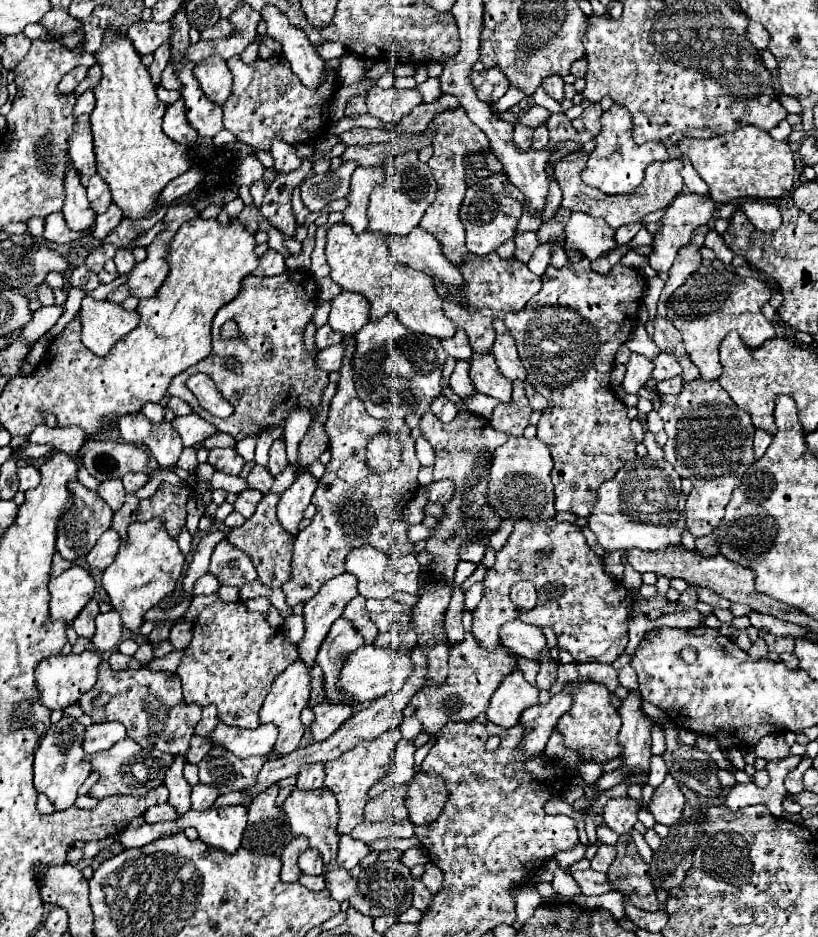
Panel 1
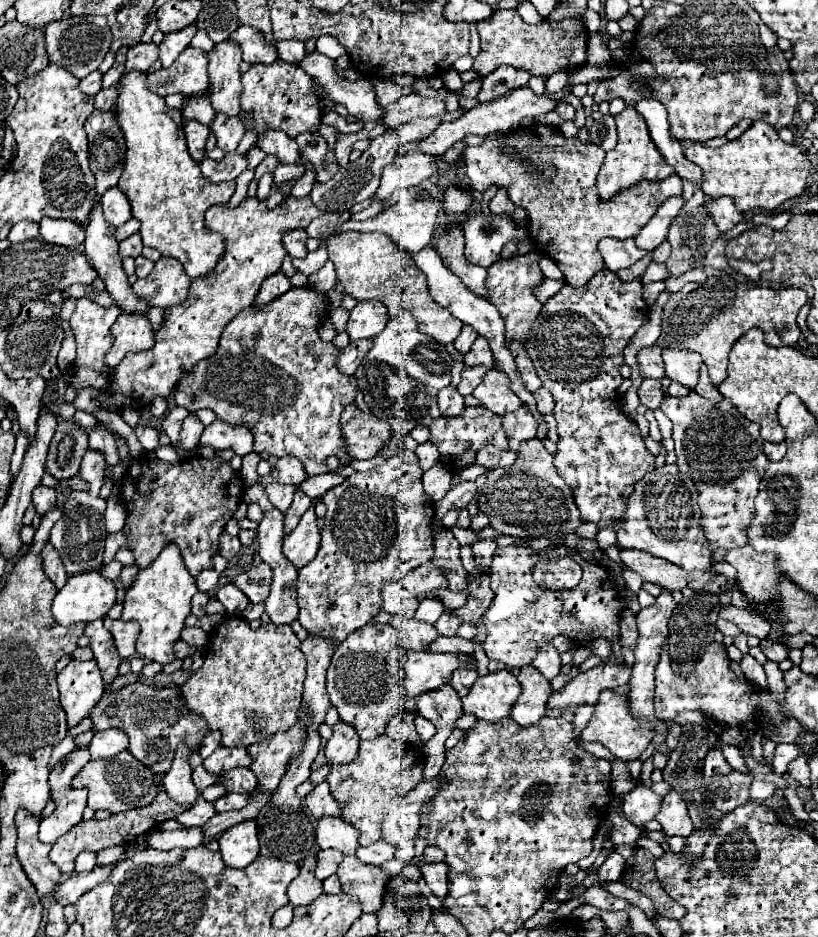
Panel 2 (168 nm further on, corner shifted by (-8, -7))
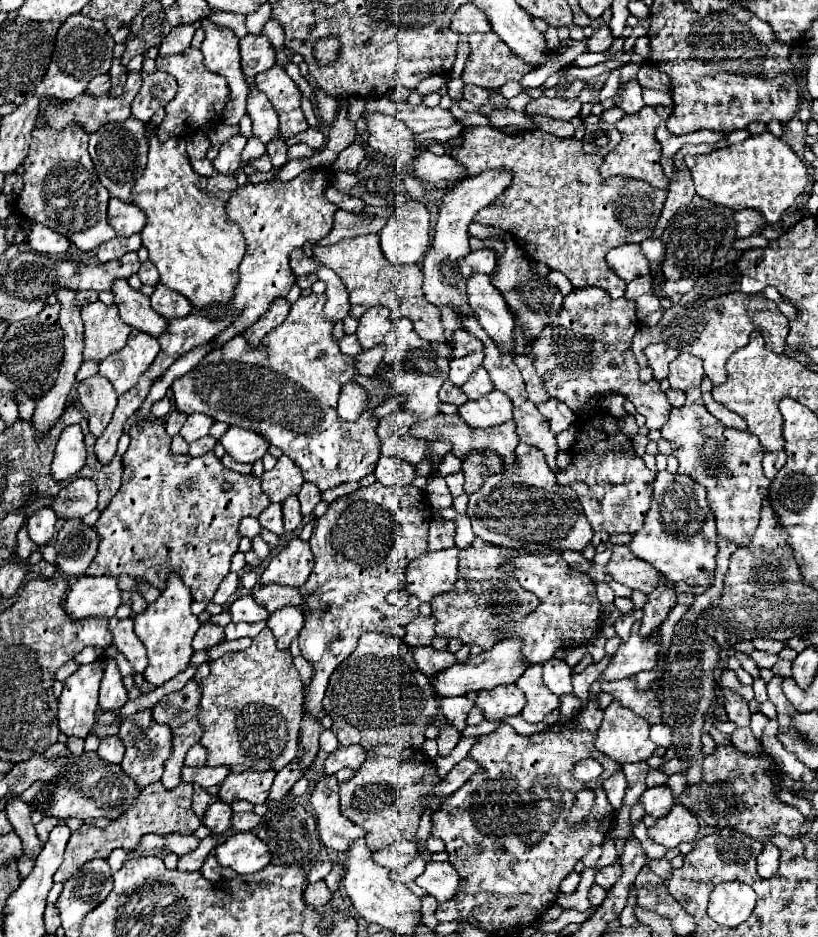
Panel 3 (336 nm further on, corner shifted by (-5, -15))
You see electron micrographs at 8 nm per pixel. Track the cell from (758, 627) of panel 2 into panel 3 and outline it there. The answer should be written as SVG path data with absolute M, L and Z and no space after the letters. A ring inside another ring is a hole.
M754 638L752 644L754 644L754 648L758 648L758 650L768 650L768 652L774 652L774 654L778 654L778 652L784 648L782 642L776 642L776 640L772 640L772 638Z

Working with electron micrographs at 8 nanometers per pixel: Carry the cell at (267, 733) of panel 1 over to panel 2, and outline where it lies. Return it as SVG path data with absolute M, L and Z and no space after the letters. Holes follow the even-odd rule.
M219 746L209 758L203 760L203 768L217 776L231 768L243 768L249 764L251 764L251 758L245 748L223 748L223 746Z

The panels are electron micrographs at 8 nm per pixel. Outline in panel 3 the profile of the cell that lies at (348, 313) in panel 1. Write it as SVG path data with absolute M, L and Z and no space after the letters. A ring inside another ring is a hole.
M374 306L368 308L362 318L360 318L360 326L356 330L358 342L362 348L372 348L376 344L382 342L382 338L386 336L386 332L390 330L390 318L388 318L388 308L386 306Z

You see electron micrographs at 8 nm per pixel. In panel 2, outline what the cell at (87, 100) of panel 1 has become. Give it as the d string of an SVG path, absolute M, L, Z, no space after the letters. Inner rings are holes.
M117 86L101 88L95 96L95 108L97 110L111 110L115 102L117 102Z

